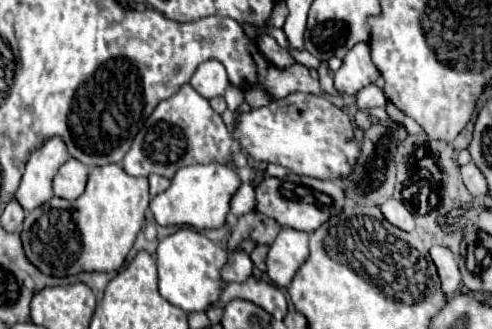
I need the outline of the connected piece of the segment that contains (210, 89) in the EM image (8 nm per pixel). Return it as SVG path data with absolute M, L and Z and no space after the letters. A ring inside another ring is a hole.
M211 59L211 61L205 61L197 67L197 71L193 73L191 77L191 87L203 95L205 99L213 99L213 97L221 97L225 93L229 85L229 79L227 79L227 71L225 67Z

